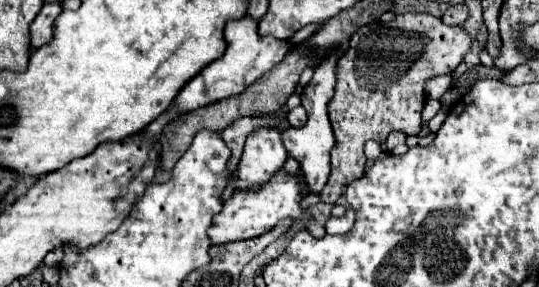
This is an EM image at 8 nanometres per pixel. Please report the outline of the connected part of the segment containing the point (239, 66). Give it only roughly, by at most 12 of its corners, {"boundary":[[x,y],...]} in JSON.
{"boundary":[[258,20],[226,24],[226,54],[176,96],[190,112],[240,94],[292,50]]}

